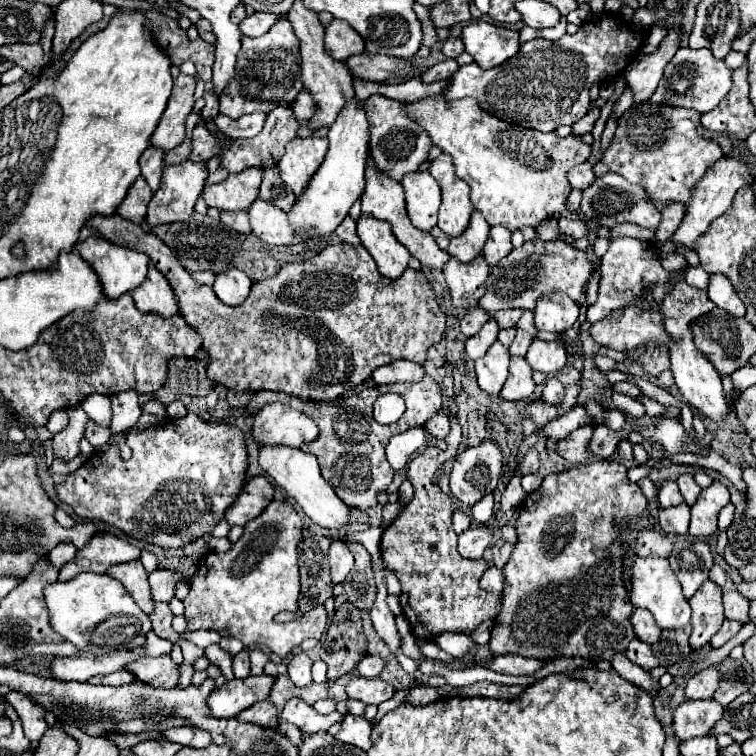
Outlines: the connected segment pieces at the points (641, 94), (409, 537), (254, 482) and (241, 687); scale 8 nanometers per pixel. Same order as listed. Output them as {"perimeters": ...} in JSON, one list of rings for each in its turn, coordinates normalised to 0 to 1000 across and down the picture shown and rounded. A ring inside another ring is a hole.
{"perimeters":[[[[902,34],[897,40],[886,40],[884,48],[878,50],[878,56],[873,58],[873,63],[865,71],[847,74],[844,79],[839,79],[831,87],[828,108],[836,119],[836,135],[839,138],[849,138],[849,135],[862,130],[881,85],[886,82],[886,77],[897,66],[899,45],[902,45]]],[[[603,537],[598,542],[593,542],[593,553],[595,556],[597,569],[593,578],[595,578],[595,583],[593,586],[593,595],[579,595],[579,593],[563,593],[556,603],[550,603],[542,614],[540,614],[540,635],[545,638],[545,643],[548,643],[548,659],[545,659],[545,664],[532,675],[532,680],[508,701],[508,706],[505,706],[505,717],[503,717],[503,733],[505,733],[505,743],[508,743],[508,749],[513,751],[513,754],[519,754],[521,759],[524,759],[524,765],[529,767],[529,772],[532,772],[532,786],[529,786],[529,799],[532,799],[532,804],[534,804],[534,815],[540,817],[540,823],[542,823],[542,828],[545,828],[545,836],[548,836],[548,841],[553,841],[553,844],[558,844],[558,847],[571,847],[574,841],[579,841],[579,839],[585,839],[585,836],[601,836],[601,833],[611,833],[611,836],[624,836],[624,833],[630,833],[630,828],[635,825],[635,823],[640,823],[640,820],[653,820],[656,815],[659,815],[659,807],[661,807],[661,802],[664,802],[664,786],[659,786],[659,783],[640,783],[640,780],[635,780],[635,775],[632,775],[632,767],[638,765],[638,759],[643,757],[643,751],[646,751],[646,746],[640,743],[640,741],[616,741],[616,738],[611,738],[608,733],[606,733],[606,728],[603,728],[603,706],[601,706],[601,698],[598,698],[598,677],[603,675],[603,667],[601,667],[601,661],[593,656],[593,653],[587,653],[585,648],[582,648],[582,643],[577,643],[577,640],[571,640],[571,632],[574,632],[574,627],[577,627],[577,622],[590,611],[590,608],[595,608],[604,603],[604,593],[610,582],[610,563],[606,558],[606,554],[601,546],[604,544],[606,538]]],[[[344,630],[331,632],[323,640],[323,646],[320,646],[317,656],[312,659],[312,664],[302,672],[299,690],[304,690],[307,696],[310,693],[323,696],[325,690],[336,688],[360,664],[360,653],[362,653],[362,646],[352,632],[344,632]]],[[[328,894],[320,899],[304,899],[294,910],[283,913],[275,923],[278,942],[288,950],[315,947],[328,934],[339,929],[354,926],[360,905],[365,902],[362,894]]]]}

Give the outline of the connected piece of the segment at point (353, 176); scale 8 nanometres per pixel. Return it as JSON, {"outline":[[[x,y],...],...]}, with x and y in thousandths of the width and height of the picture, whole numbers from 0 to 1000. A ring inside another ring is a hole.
{"outline":[[[463,135],[458,146],[447,153],[447,161],[434,172],[434,201],[426,220],[415,228],[399,257],[392,262],[389,272],[381,280],[381,291],[389,304],[410,310],[410,315],[426,315],[439,310],[452,291],[458,288],[466,270],[481,257],[481,220],[487,206],[487,161],[481,153],[481,143],[476,135]]]}

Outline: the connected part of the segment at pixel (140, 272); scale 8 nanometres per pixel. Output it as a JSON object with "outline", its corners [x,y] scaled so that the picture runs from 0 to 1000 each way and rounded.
{"outline":[[[119,312],[111,320],[103,320],[101,323],[101,333],[130,362],[130,370],[135,376],[135,386],[138,386],[138,392],[143,397],[153,397],[161,389],[183,381],[190,373],[193,360],[196,360],[196,349],[198,349],[198,341],[193,341],[193,336],[153,325],[153,323],[148,323],[148,320],[138,317],[138,315],[127,315],[127,312]]]}

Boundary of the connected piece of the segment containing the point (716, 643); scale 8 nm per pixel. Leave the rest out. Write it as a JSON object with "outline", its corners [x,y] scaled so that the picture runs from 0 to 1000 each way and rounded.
{"outline":[[[958,820],[958,825],[955,825],[955,831],[942,841],[942,847],[939,847],[939,854],[942,857],[952,857],[952,854],[958,854],[968,841],[974,841],[974,836],[981,831],[981,825],[979,823],[971,823],[971,820]]]}

